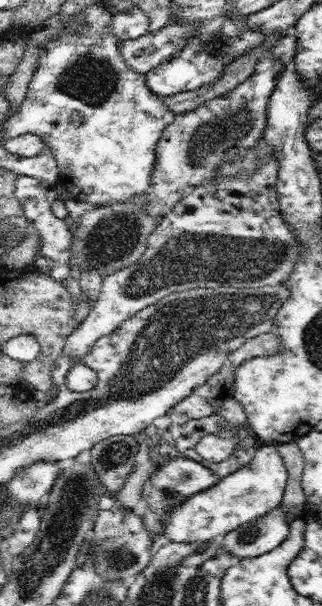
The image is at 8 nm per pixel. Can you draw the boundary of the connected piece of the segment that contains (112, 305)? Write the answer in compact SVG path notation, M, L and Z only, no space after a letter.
M271 156L270 158L265 158L257 167L256 170L250 176L235 176L231 178L227 176L226 178L221 178L219 176L214 182L203 182L201 185L192 188L182 199L171 209L170 212L165 214L160 222L154 227L154 230L148 235L147 238L147 249L145 253L140 257L138 262L133 265L122 267L121 270L115 272L111 275L106 275L102 277L101 289L99 290L97 299L94 301L92 308L90 309L87 317L82 321L77 329L69 335L67 341L64 345L63 354L71 360L79 360L79 363L75 363L69 371L66 373L65 384L67 388L71 391L82 392L89 391L91 388L96 386L98 381L98 375L96 371L91 368L87 363L82 362L82 357L87 353L89 348L92 348L97 339L101 338L102 335L111 334L113 330L118 328L123 321L135 315L138 311L141 311L144 307L155 303L160 299L163 299L165 295L171 293L179 293L179 291L187 291L189 289L195 288L213 288L219 286L231 286L236 288L258 288L261 286L274 286L275 284L280 284L286 282L294 270L296 259L298 258L299 250L301 249L301 244L297 242L294 235L291 233L290 227L283 221L282 215L280 214L280 209L278 209L278 196L276 195L276 177L278 174L279 164L278 161Z

